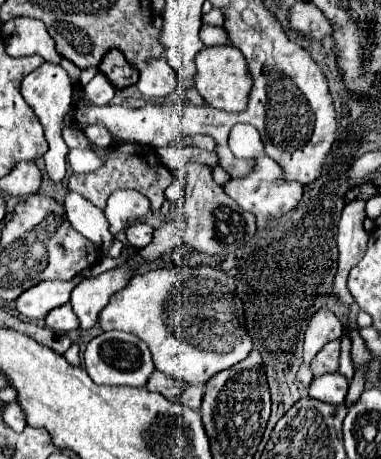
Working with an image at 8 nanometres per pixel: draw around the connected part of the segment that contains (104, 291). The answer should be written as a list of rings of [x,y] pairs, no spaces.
[[[127,262],[99,274],[97,278],[85,278],[73,288],[71,306],[79,318],[79,330],[87,330],[97,322],[97,316],[109,302],[109,296],[129,282],[133,266],[139,266],[139,262]]]

